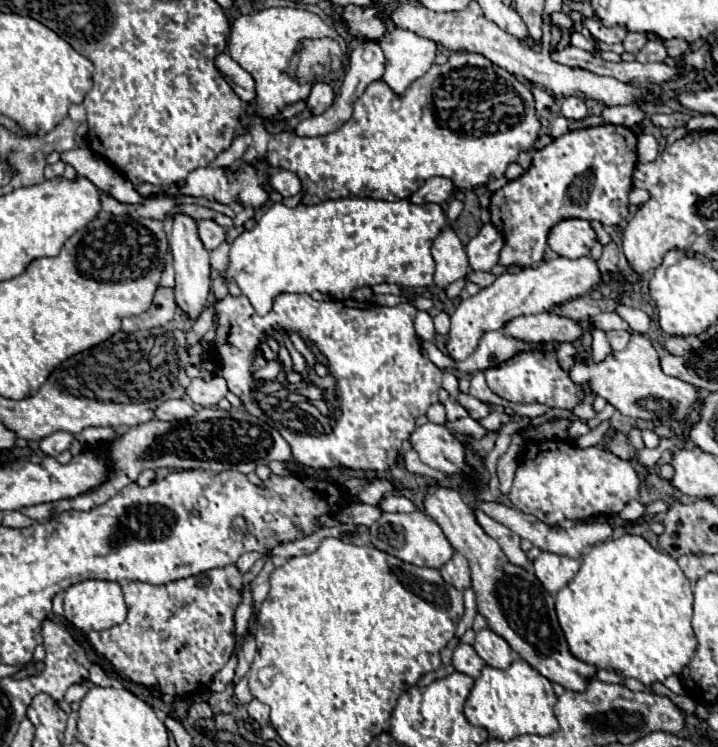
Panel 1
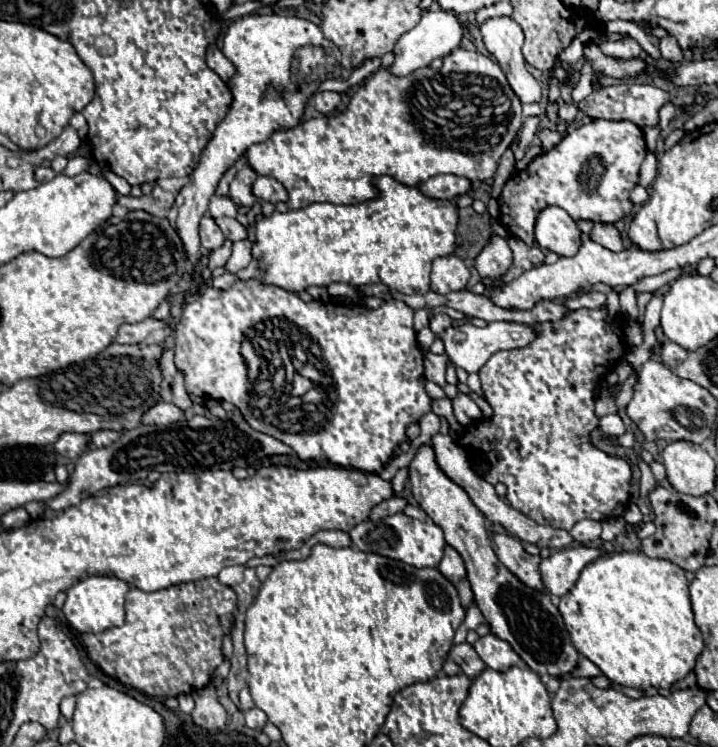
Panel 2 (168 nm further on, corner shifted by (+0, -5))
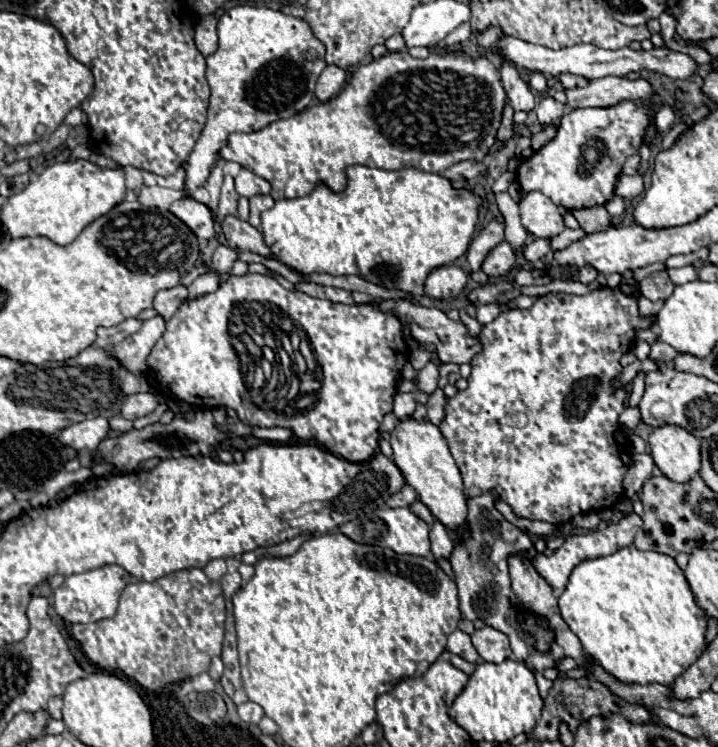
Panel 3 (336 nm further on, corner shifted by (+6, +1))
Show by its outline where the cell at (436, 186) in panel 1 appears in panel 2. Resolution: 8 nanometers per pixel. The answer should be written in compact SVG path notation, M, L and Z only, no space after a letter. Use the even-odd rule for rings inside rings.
M441 174L441 176L429 178L419 188L429 198L435 198L435 200L455 200L457 196L465 194L471 188L471 182L467 178L461 178L461 176Z

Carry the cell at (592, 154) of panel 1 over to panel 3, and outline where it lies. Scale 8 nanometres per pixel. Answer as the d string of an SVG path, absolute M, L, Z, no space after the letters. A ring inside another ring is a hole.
M657 94L651 96L651 102L653 106L649 106L645 100L623 100L621 104L609 108L577 108L565 114L557 126L557 136L531 158L521 160L521 166L517 170L517 182L521 184L521 190L525 194L531 190L539 190L549 196L557 206L565 206L567 210L599 206L611 200L615 182L621 174L621 166L629 156L639 152L645 138L645 130L651 122L651 114L661 106L661 98Z

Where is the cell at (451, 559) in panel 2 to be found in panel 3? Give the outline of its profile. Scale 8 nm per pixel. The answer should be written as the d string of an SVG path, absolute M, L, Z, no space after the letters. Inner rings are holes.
M439 520L433 522L431 532L429 532L429 538L431 538L431 552L433 552L433 558L435 560L449 558L451 556L451 550L453 550L451 532Z

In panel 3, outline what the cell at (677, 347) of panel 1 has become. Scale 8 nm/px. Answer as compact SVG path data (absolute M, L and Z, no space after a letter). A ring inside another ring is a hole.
M657 340L655 344L651 344L651 352L649 352L649 358L655 360L655 362L663 362L665 366L673 366L673 358L677 356L677 350L671 348L669 344Z

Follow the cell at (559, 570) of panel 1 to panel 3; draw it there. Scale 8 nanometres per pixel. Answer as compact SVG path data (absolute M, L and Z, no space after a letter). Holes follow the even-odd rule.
M631 512L627 516L623 516L619 522L603 528L603 530L595 530L595 532L585 532L585 534L573 534L565 540L565 544L553 554L553 556L545 556L545 554L537 554L533 558L533 568L553 586L553 588L559 588L563 590L567 586L567 580L569 580L569 574L571 570L581 564L583 560L591 560L591 558L601 558L601 556L607 556L607 554L613 554L617 552L619 548L625 548L625 546L631 546L633 544L633 538L637 534L637 530L641 528L641 518Z

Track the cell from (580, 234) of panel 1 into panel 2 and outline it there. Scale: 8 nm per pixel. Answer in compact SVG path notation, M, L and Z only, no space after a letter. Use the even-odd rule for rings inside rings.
M549 206L537 216L535 240L559 256L575 256L581 246L581 230L563 208Z

